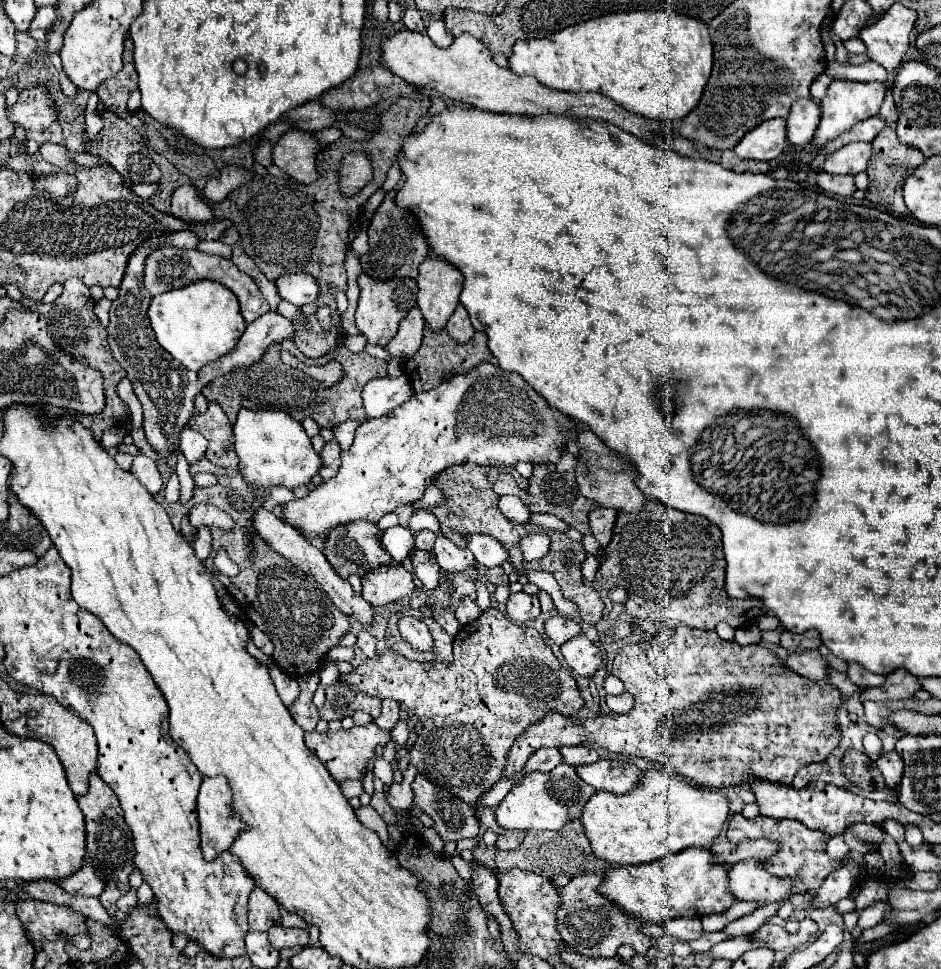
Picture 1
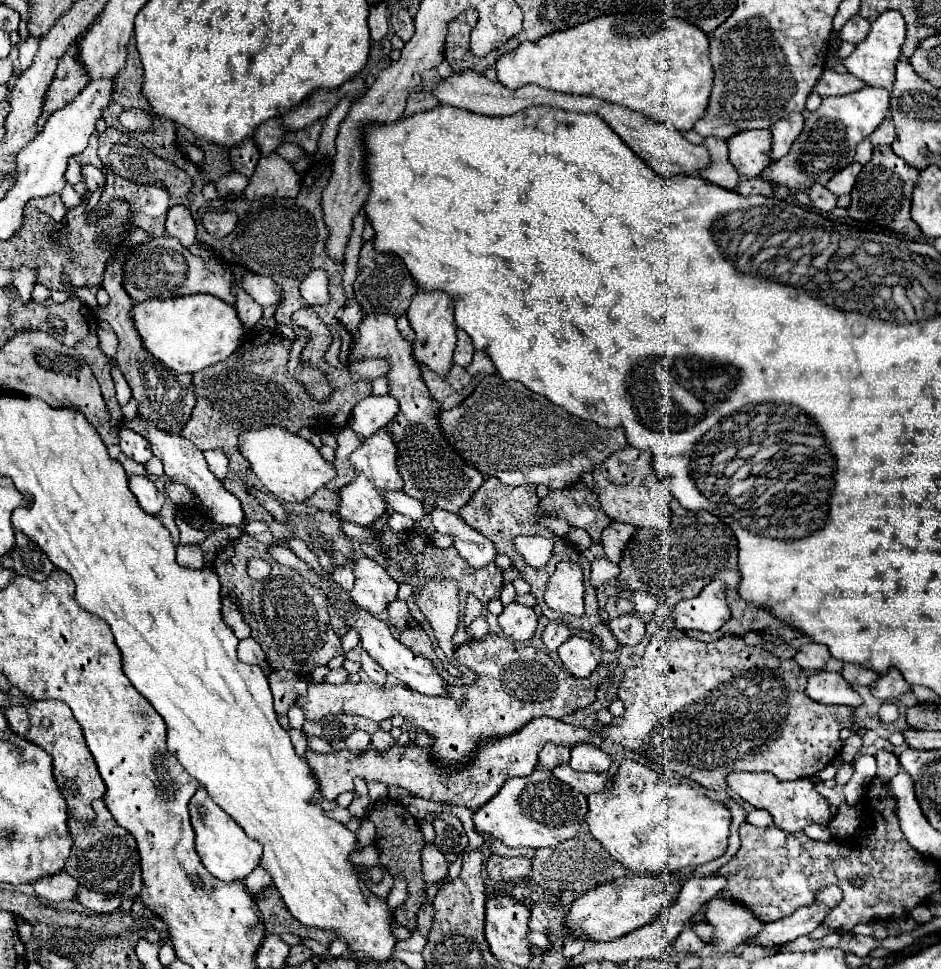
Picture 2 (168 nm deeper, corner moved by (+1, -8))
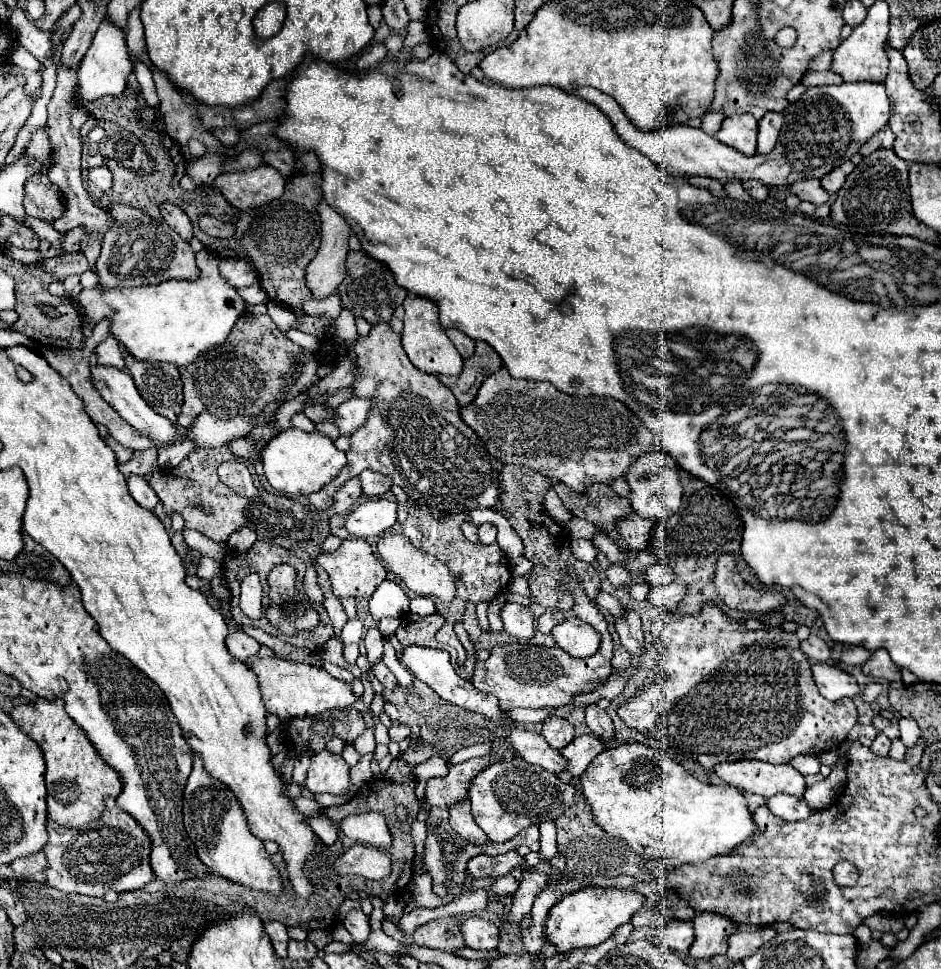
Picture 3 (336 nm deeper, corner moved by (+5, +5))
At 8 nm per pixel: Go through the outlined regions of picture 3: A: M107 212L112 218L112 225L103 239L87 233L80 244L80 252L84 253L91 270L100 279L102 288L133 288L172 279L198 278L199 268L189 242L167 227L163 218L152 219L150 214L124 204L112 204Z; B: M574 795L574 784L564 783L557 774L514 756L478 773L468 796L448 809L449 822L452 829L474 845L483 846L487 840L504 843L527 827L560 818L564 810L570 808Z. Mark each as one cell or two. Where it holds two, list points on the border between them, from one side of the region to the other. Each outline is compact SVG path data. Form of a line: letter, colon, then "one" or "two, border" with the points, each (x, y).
A: two, border (101, 240), (99, 254), (94, 264), (95, 272)
B: two, border (466, 798), (470, 801), (470, 813), (473, 816), (473, 820), (485, 833), (487, 839)

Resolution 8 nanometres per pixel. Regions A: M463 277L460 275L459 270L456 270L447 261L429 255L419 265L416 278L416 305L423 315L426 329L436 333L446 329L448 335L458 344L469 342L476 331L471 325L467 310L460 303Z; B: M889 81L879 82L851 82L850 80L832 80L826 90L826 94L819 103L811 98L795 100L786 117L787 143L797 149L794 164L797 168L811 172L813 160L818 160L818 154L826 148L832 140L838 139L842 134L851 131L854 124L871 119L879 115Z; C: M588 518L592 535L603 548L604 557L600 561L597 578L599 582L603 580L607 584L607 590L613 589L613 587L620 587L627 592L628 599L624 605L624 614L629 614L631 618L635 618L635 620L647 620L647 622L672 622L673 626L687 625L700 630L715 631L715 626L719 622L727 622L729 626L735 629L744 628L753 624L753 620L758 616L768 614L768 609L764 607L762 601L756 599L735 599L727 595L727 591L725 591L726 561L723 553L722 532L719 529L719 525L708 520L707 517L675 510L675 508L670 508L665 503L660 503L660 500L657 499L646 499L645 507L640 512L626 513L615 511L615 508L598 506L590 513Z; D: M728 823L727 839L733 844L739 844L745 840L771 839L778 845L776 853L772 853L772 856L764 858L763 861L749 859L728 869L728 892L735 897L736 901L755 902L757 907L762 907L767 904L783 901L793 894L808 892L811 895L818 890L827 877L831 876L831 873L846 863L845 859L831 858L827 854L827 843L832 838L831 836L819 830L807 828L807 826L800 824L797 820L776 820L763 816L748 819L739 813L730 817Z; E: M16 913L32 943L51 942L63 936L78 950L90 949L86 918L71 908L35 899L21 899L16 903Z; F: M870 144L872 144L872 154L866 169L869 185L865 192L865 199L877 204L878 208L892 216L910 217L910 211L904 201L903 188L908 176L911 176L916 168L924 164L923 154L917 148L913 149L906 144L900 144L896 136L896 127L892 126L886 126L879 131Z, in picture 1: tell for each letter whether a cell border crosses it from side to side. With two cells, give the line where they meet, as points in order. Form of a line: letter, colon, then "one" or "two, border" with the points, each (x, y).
A: two, border (460, 303), (449, 316), (446, 328)
B: two, border (818, 103), (819, 118), (814, 134), (805, 146), (797, 150)
C: two, border (618, 511), (612, 536), (603, 549)
D: two, border (760, 861), (759, 864), (768, 873), (776, 878), (785, 878), (791, 884), (790, 894)
E: one
F: one

